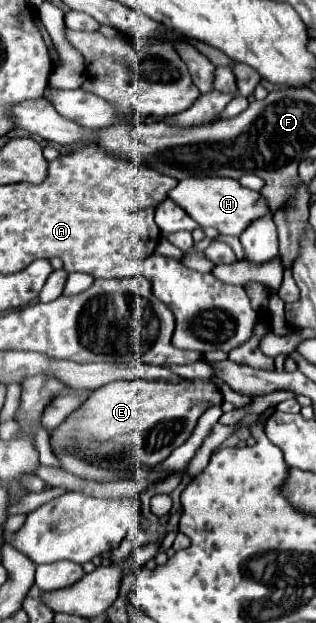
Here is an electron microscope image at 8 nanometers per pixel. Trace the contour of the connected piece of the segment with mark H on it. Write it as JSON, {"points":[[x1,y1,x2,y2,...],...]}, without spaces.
{"points":[[183,179,175,189,169,191,169,197,179,203,179,207,183,207,201,227,215,227,221,235,239,237,255,219,261,219,263,215,273,217,273,211,267,207,267,199,263,199,263,195,257,191,241,187,235,179]]}

